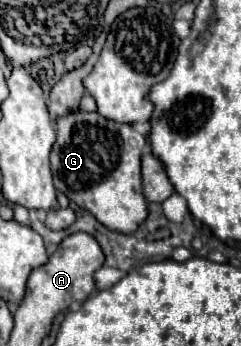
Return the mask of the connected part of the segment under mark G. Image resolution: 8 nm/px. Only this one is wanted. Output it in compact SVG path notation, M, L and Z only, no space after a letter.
M74 111L72 115L58 119L56 123L56 145L50 155L54 185L62 193L66 193L70 201L96 215L100 223L112 227L112 231L136 231L140 219L144 219L144 211L148 211L146 199L142 195L142 179L140 179L140 151L144 145L146 145L146 137L134 131L132 125L108 121L100 113Z

